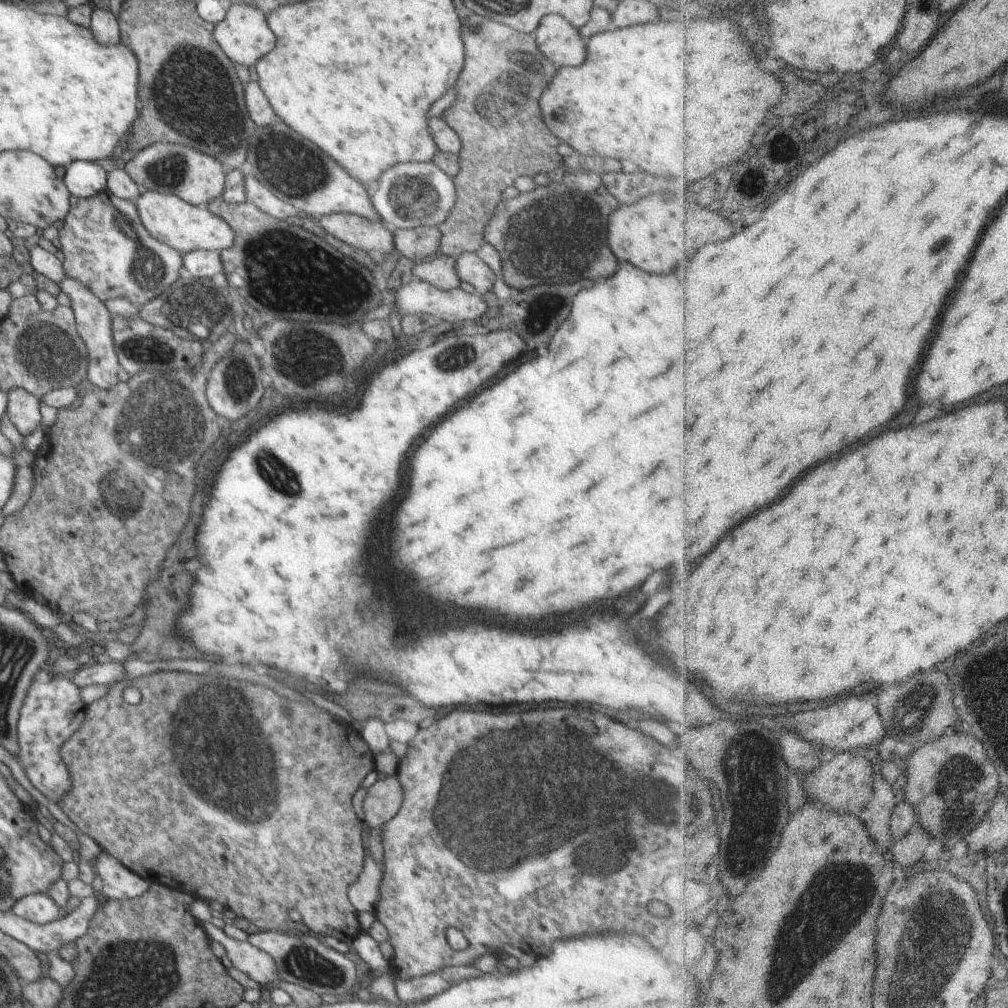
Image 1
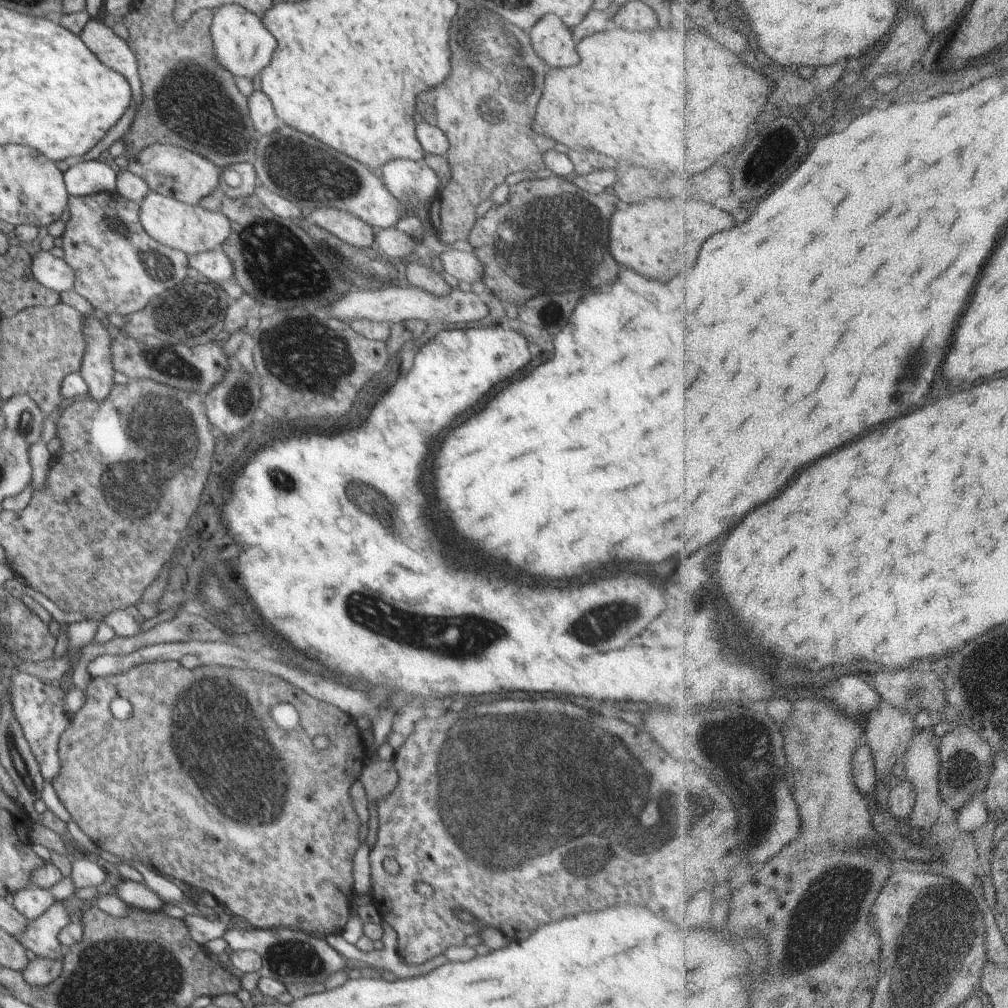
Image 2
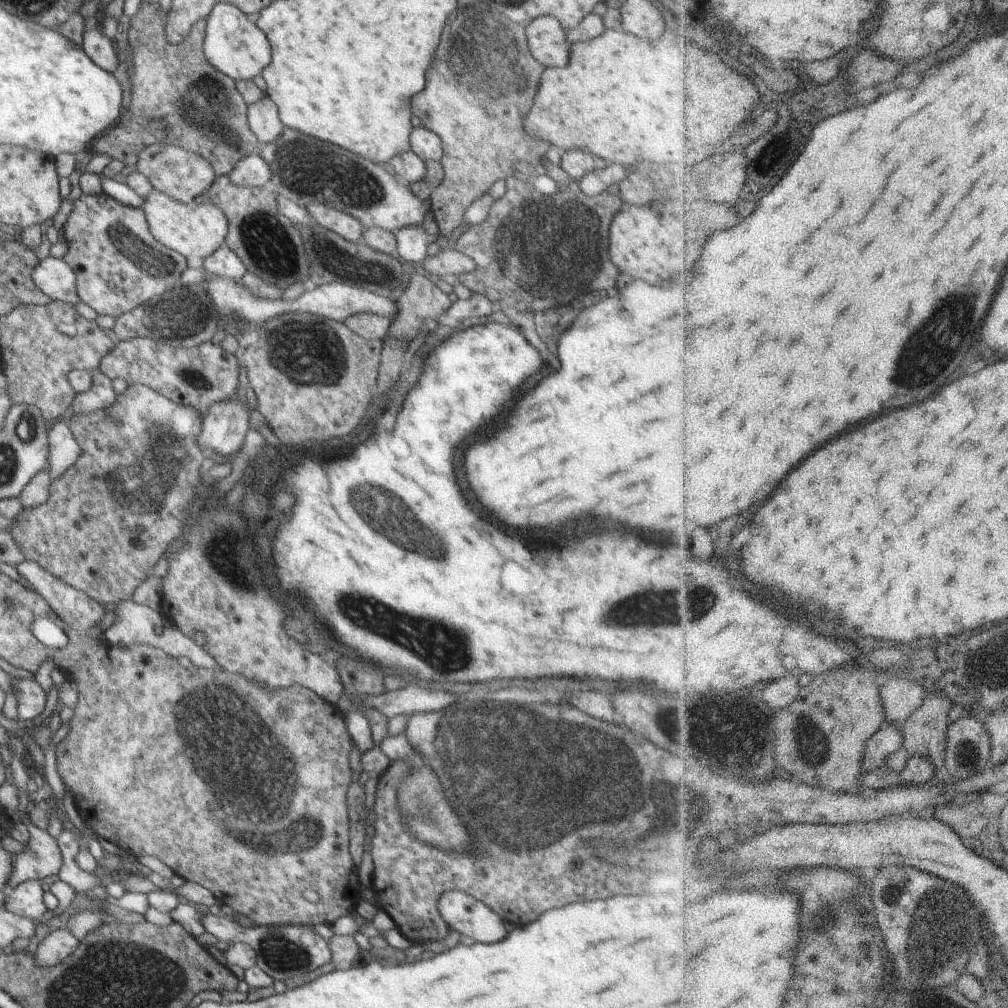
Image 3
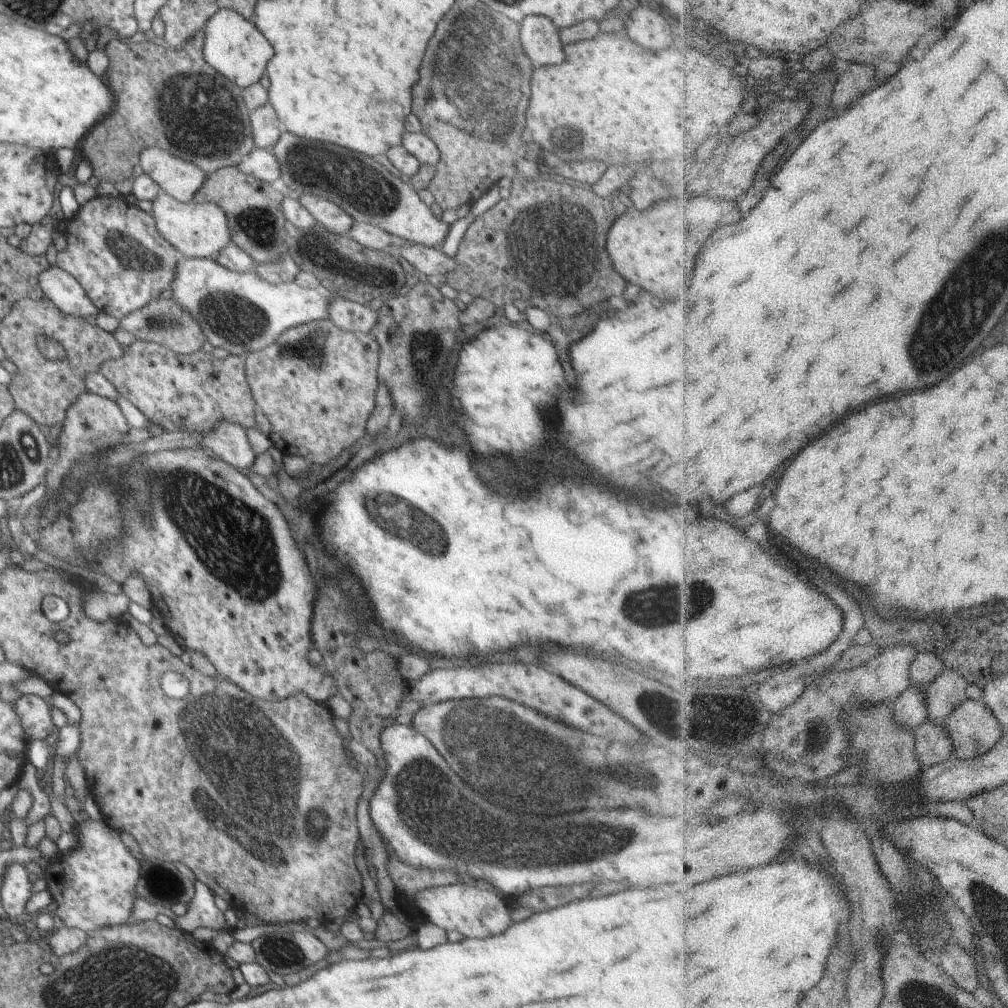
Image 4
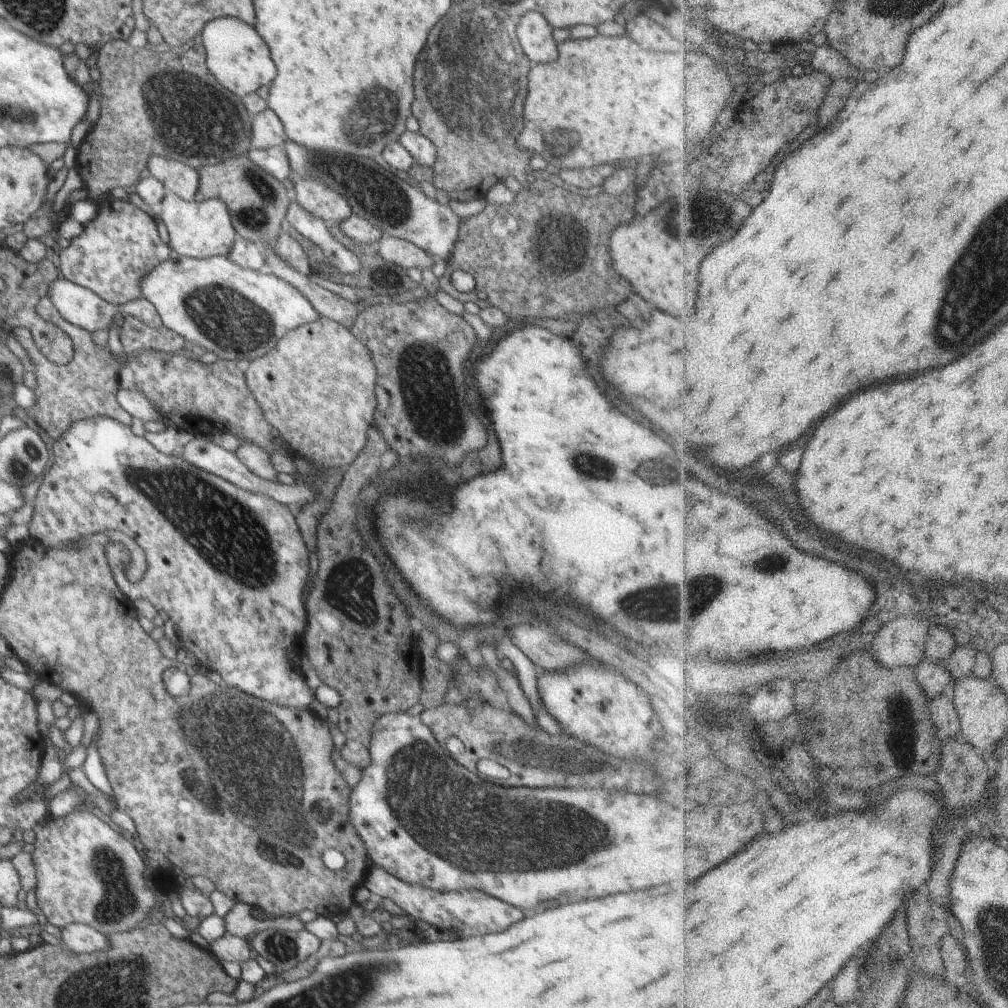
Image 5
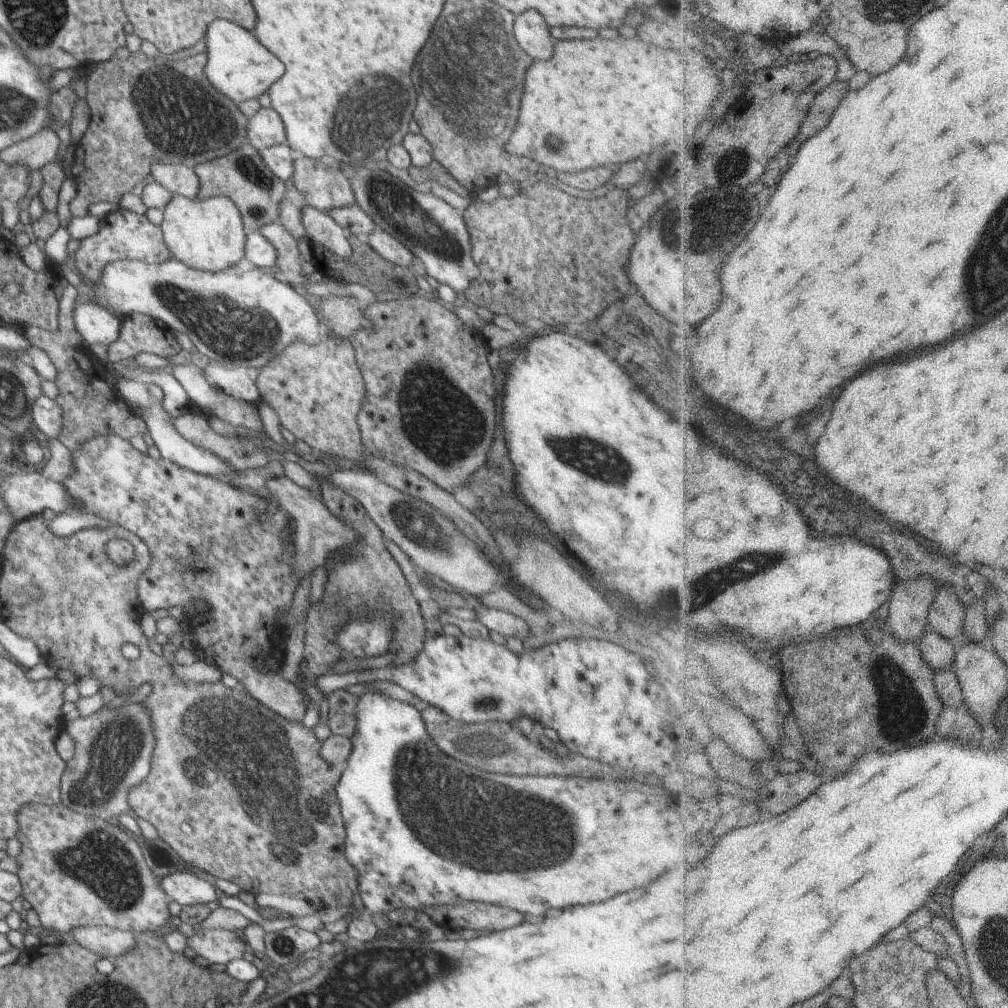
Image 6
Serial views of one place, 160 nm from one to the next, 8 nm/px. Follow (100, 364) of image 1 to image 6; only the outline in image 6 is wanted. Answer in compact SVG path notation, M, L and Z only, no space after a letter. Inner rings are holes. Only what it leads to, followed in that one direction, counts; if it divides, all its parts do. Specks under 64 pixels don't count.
M104 433L101 435L94 435L87 438L76 450L71 452L71 473L63 482L67 493L75 501L75 508L84 510L84 512L94 511L100 514L100 518L105 520L107 524L120 525L130 532L138 535L144 544L149 548L150 553L150 567L141 574L138 584L138 602L144 611L156 610L171 610L175 606L183 608L183 618L185 629L190 638L194 638L197 643L193 651L195 656L204 662L219 668L223 673L230 674L238 680L239 684L247 691L247 694L254 697L258 702L261 702L266 708L272 709L276 714L286 717L291 721L302 721L306 712L308 703L308 696L304 690L298 688L298 682L292 683L282 677L280 670L280 663L283 658L283 649L285 638L280 634L277 623L278 614L283 610L286 611L292 604L294 592L298 586L298 578L292 574L292 562L294 562L294 544L292 538L290 542L268 542L268 536L278 538L280 530L278 528L270 528L270 526L288 526L290 516L286 510L278 505L271 503L266 497L263 498L262 493L240 487L234 487L228 483L228 480L220 477L213 477L212 475L203 475L202 473L195 473L190 469L178 466L172 461L166 460L164 457L154 459L146 452L139 451L128 439L122 438L119 434ZM201 599L205 601L207 607L198 612L195 609L195 601Z

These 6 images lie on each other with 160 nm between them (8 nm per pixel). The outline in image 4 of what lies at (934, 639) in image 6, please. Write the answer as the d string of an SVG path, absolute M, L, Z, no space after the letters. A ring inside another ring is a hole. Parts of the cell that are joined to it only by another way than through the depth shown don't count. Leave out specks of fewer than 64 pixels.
M911 686L896 702L895 722L911 731L918 730L928 720L927 696Z

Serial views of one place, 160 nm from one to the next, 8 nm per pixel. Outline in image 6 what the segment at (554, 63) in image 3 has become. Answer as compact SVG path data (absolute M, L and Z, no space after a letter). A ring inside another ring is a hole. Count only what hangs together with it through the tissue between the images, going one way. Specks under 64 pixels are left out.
M528 9L522 14L515 15L512 27L516 44L536 60L550 60L552 58L554 40L550 27L546 24L538 10Z

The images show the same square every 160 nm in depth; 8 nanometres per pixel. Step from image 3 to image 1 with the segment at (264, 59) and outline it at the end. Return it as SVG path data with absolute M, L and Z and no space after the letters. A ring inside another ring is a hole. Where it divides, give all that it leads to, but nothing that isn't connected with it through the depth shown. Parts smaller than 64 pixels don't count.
M231 3L226 16L215 24L212 35L234 65L247 67L256 64L258 58L274 50L277 44L277 38L268 26L266 14L258 7L244 3Z

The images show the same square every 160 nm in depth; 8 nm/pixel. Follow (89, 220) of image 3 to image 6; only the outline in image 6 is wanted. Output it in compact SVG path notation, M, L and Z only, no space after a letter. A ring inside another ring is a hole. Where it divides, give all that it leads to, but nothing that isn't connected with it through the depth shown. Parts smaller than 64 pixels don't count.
M119 206L106 218L100 219L98 234L89 236L80 242L80 248L74 254L77 274L86 278L87 282L98 283L103 277L106 264L114 260L138 260L148 264L160 264L172 258L173 254L166 246L161 227L152 224L146 215L136 214Z

